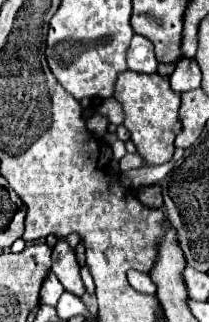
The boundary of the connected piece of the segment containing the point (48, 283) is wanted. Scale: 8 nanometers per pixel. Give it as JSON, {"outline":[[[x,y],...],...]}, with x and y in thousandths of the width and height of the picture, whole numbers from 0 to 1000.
{"outline":[[[234,848],[196,885],[196,910],[187,910],[187,935],[206,947],[263,947],[301,910],[301,885],[273,873],[273,860],[254,860],[254,848]]]}

